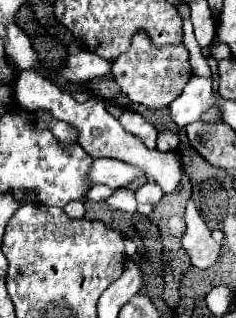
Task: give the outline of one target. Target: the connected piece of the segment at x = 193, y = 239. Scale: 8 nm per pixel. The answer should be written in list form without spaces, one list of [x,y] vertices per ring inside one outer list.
[[[188,201],[188,221],[186,221],[186,233],[182,237],[182,245],[188,251],[192,265],[198,269],[212,267],[220,255],[220,243],[212,239],[210,229],[202,221],[194,201]]]

